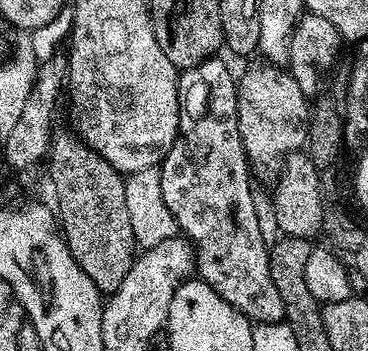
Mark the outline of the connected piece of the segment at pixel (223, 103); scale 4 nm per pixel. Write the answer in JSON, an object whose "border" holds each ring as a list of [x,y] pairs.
{"border":[[[220,58],[202,60],[200,64],[195,64],[191,68],[184,68],[179,75],[179,132],[176,140],[172,144],[166,157],[158,166],[161,178],[161,193],[164,195],[165,206],[175,215],[176,226],[186,239],[190,240],[195,250],[195,267],[197,269],[198,279],[204,280],[209,287],[217,290],[229,306],[233,306],[241,315],[255,324],[277,324],[285,317],[285,302],[281,302],[281,294],[277,291],[277,286],[273,286],[273,274],[269,270],[271,254],[269,247],[262,241],[260,227],[257,226],[257,215],[253,206],[253,177],[247,162],[245,146],[241,142],[239,133],[239,115],[237,114],[237,98],[239,89],[237,87],[236,73],[231,73],[227,69],[227,64]]]}

